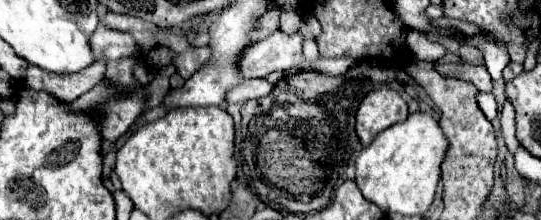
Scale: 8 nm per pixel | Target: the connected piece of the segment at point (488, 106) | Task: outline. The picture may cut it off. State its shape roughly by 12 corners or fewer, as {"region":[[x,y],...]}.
{"region":[[478,92],[476,102],[488,120],[496,118],[492,94]]}

